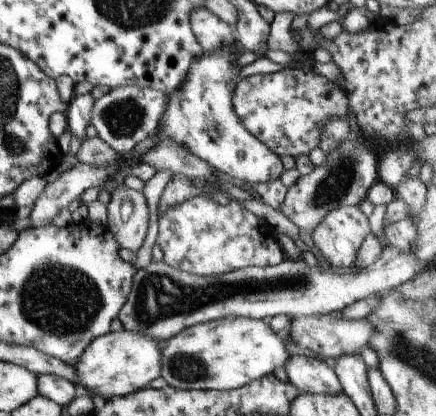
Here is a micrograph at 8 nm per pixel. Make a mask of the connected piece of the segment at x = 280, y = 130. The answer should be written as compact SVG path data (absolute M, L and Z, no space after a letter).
M286 68L274 74L256 75L240 79L233 91L233 110L237 118L250 134L258 138L269 150L278 157L291 157L296 159L301 155L308 155L310 151L319 146L319 135L324 124L331 117L348 116L349 98L344 90L336 87L324 76L316 74L308 68Z

